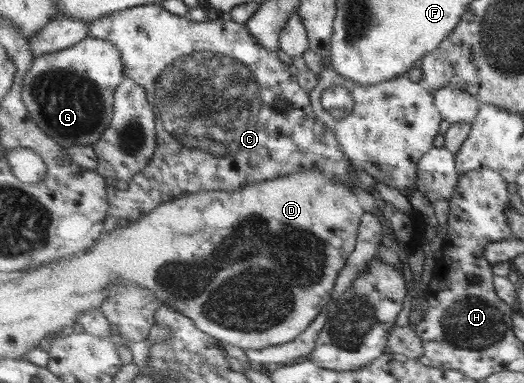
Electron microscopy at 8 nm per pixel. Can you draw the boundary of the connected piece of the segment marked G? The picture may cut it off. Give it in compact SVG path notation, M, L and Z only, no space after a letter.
M88 36L81 43L63 51L50 52L33 59L31 69L24 75L21 98L37 126L48 133L61 147L71 146L91 148L100 139L113 120L115 89L124 80L124 65L121 52L115 44Z

